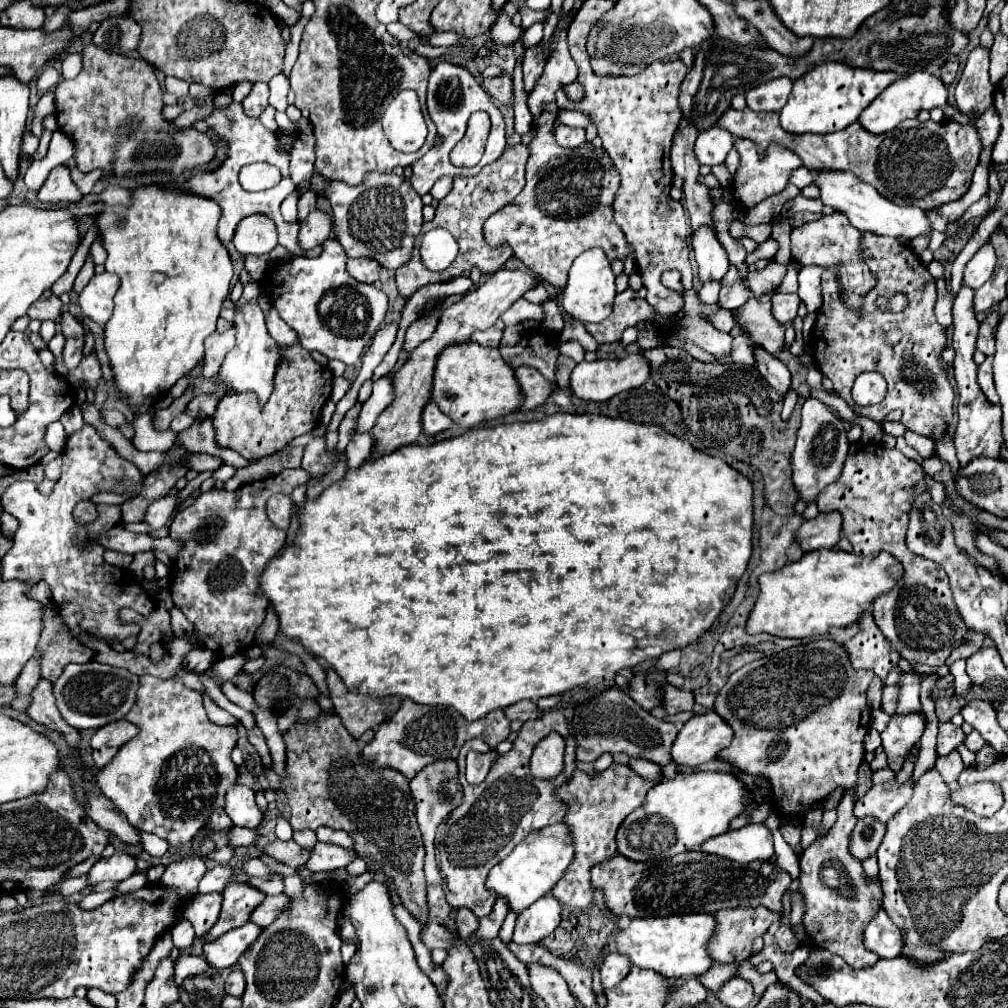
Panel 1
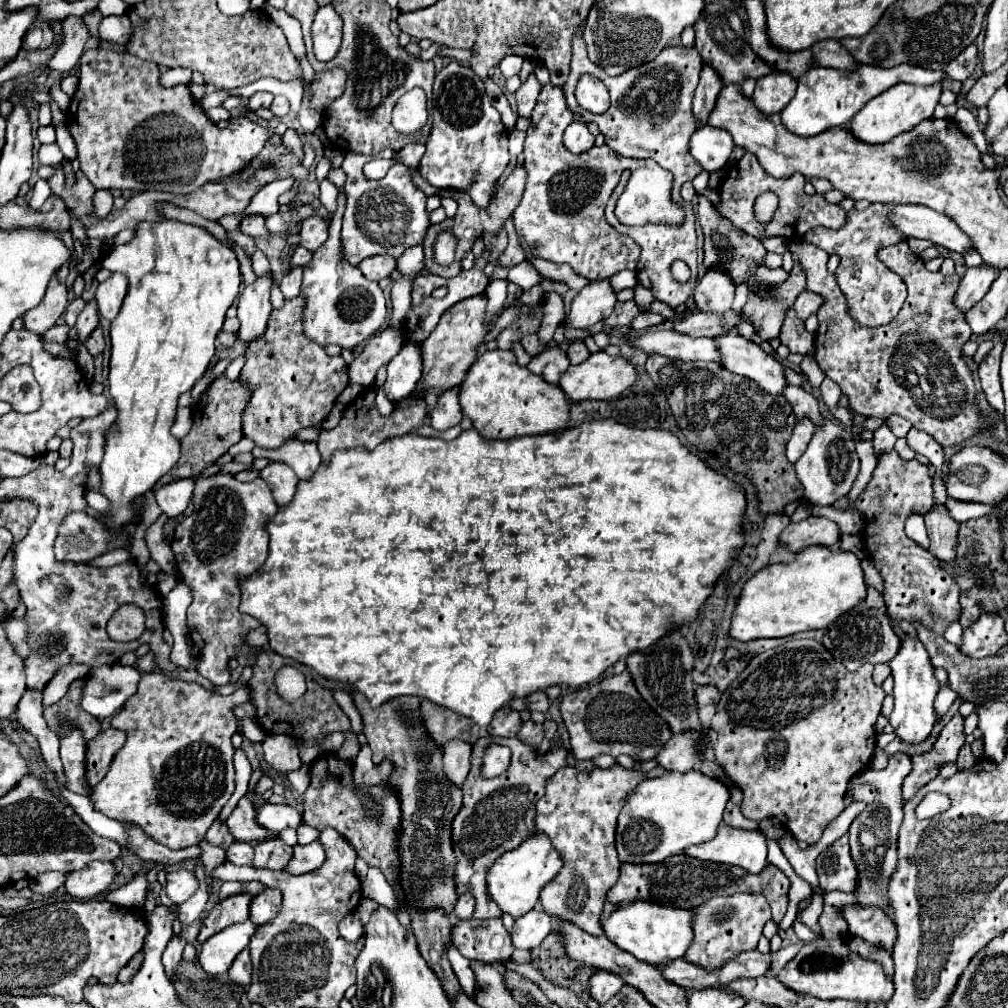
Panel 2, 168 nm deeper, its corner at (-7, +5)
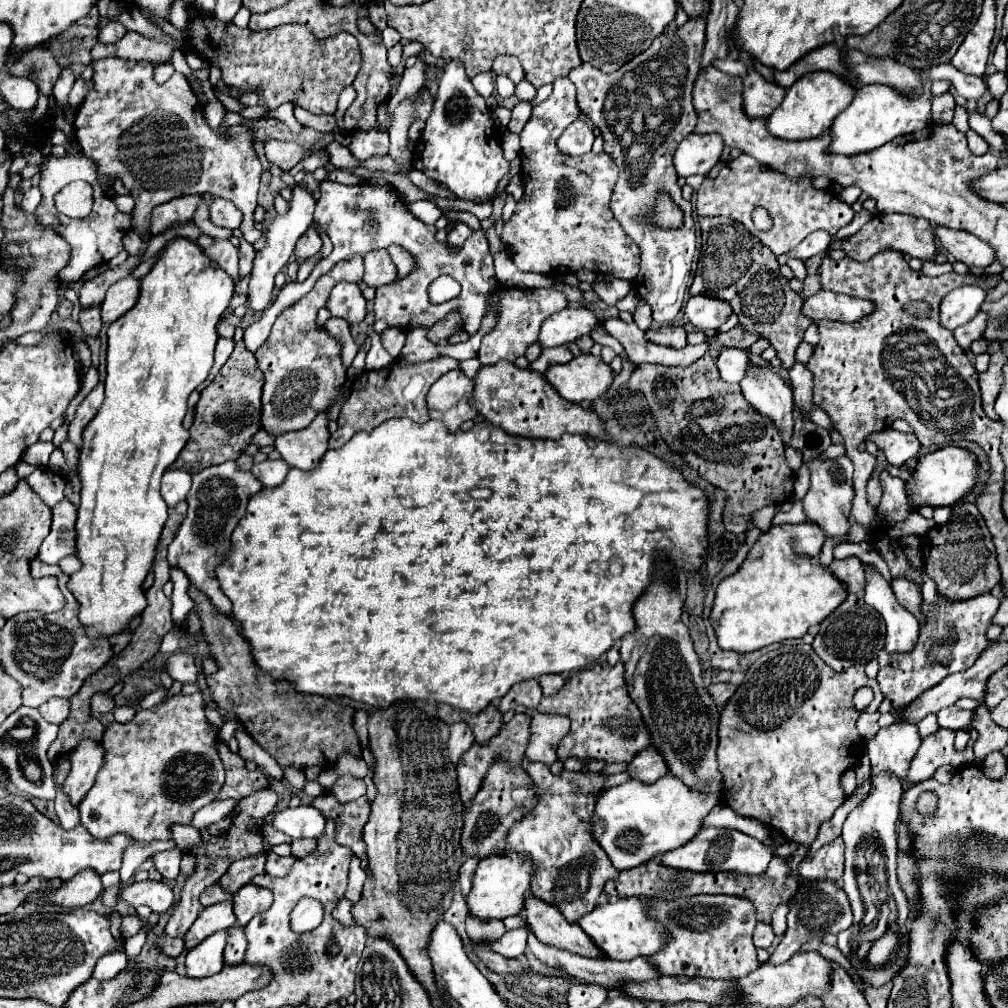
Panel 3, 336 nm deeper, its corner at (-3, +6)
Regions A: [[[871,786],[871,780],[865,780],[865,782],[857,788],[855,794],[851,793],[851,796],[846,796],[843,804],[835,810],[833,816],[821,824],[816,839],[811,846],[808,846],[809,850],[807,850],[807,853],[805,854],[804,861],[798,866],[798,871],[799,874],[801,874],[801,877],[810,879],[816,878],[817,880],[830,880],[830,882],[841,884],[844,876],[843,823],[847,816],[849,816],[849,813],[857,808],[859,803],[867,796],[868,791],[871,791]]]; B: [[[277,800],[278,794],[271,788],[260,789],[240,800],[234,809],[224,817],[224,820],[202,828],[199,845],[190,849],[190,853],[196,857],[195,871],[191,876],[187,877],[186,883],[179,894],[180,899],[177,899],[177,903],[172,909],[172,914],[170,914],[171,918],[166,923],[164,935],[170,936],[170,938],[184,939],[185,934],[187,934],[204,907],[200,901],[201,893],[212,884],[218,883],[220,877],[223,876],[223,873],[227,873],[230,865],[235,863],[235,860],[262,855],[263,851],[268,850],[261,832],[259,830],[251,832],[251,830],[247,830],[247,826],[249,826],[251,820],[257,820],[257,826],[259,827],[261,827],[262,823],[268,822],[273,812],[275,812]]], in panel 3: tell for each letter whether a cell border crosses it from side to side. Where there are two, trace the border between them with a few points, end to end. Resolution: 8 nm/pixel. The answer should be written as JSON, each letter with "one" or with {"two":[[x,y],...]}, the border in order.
{"A":{"two":[[841,837],[837,837],[824,844],[805,859]]},"B":"one"}

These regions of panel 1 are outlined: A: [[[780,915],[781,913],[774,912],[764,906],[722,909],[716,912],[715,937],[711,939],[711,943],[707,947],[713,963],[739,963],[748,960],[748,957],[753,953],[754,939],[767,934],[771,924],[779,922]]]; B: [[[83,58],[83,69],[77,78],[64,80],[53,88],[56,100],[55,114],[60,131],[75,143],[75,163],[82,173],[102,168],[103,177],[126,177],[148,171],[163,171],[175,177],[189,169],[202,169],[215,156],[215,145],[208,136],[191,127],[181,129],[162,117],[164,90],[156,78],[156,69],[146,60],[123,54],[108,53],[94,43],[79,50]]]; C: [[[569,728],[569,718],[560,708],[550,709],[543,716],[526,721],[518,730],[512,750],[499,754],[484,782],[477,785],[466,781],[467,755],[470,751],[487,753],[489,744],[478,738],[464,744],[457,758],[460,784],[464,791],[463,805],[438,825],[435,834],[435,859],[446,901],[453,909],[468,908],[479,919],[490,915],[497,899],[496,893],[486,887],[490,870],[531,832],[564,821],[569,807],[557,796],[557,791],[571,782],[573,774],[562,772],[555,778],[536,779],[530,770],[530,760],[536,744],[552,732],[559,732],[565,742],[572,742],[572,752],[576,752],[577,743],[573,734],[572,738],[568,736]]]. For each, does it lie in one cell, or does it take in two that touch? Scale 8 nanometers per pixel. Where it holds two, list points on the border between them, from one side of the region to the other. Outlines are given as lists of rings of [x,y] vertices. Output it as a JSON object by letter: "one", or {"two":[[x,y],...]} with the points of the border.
{"A":"one","B":"one","C":"one"}

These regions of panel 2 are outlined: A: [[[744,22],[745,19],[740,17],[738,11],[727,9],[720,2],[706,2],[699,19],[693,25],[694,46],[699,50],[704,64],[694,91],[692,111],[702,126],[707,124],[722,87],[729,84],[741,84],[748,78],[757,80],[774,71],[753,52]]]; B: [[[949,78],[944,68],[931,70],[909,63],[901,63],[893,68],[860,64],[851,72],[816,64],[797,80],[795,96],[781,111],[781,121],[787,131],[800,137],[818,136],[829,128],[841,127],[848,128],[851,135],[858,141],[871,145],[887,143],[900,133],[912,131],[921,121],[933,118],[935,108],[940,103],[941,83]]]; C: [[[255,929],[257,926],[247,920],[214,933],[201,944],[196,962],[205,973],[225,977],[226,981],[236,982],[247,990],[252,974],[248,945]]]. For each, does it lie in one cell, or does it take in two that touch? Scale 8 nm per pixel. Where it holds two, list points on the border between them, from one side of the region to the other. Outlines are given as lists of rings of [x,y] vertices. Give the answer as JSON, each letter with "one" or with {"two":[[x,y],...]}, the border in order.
{"A":{"two":[[704,63],[708,62],[715,69],[723,86]]},"B":{"two":[[940,84],[893,84],[876,96],[873,96],[848,121],[845,125],[846,127]]},"C":{"two":[[247,948],[244,948],[233,959],[230,967],[224,974],[225,976]]}}

